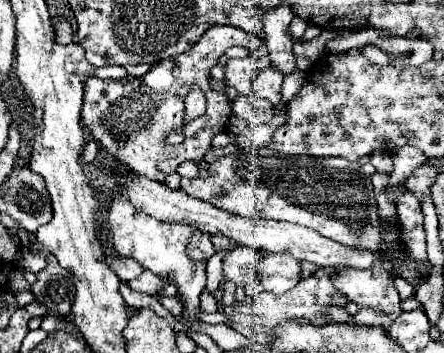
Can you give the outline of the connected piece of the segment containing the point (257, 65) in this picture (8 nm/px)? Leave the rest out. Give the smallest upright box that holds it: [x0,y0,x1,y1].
[225,55,271,95]

